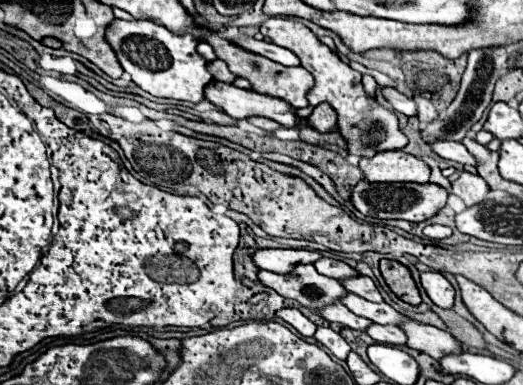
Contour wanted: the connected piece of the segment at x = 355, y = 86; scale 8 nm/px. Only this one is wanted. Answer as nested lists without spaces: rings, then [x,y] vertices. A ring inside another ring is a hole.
[[[270,17],[260,25],[260,33],[270,39],[272,43],[292,49],[300,61],[302,67],[306,67],[314,79],[316,87],[310,89],[308,101],[310,105],[320,105],[320,103],[330,103],[338,111],[338,129],[342,137],[348,141],[348,151],[350,155],[356,157],[370,157],[378,151],[388,151],[388,149],[402,149],[408,139],[402,135],[398,129],[398,117],[378,105],[374,99],[370,99],[362,87],[362,75],[354,71],[348,63],[342,63],[338,55],[334,55],[306,25],[290,19],[280,19],[280,17]]]

